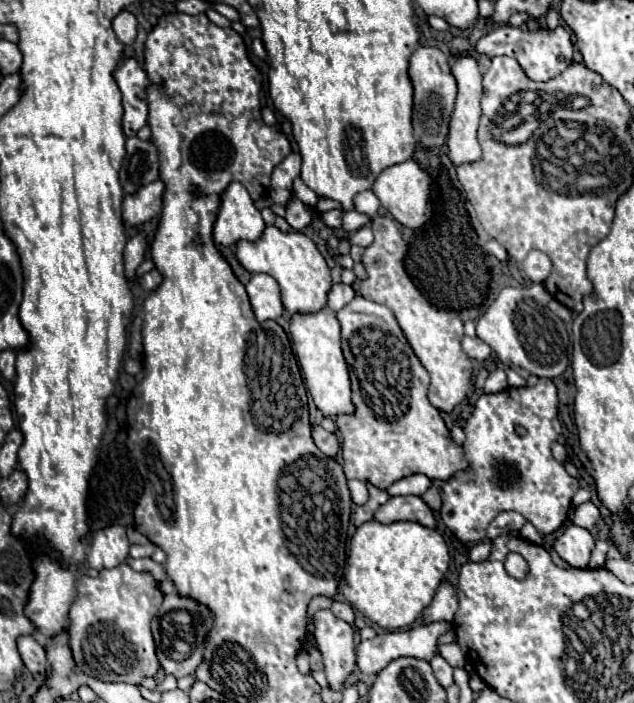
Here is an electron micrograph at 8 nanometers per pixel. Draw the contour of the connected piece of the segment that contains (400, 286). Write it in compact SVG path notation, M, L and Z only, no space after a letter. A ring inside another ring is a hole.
M376 215L372 217L370 227L374 233L374 241L364 249L362 255L362 265L366 267L368 279L358 281L356 289L362 297L386 305L394 313L410 347L430 375L428 401L436 409L448 413L466 397L472 379L472 363L468 355L464 355L460 345L464 337L462 321L454 311L440 311L432 307L428 299L424 299L424 295L414 287L412 279L404 269L404 255L408 251L408 245L402 239L400 229L396 227L396 221L392 217Z

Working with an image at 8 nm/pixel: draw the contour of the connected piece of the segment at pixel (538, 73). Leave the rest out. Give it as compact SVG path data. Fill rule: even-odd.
M502 25L502 27L496 27L494 31L490 31L488 35L484 35L476 43L476 49L480 53L490 55L490 57L496 57L496 55L514 57L532 81L550 81L552 77L556 77L558 73L562 73L572 63L572 53L574 53L570 33L562 25L558 25L556 29L538 27L538 29L532 29L532 31L522 29L522 27Z

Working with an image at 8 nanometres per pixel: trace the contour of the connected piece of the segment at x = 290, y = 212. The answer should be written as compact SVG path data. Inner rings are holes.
M292 197L292 201L286 207L286 221L290 223L290 227L296 231L302 231L312 223L312 217L314 217L314 211L308 205L304 205L298 197Z

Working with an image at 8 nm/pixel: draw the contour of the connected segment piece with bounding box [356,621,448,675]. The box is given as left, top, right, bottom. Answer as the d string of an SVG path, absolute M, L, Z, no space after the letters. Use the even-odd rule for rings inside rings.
M446 621L430 623L430 625L416 625L406 631L380 633L374 639L360 641L360 645L356 649L356 665L364 675L372 675L372 673L380 673L390 661L394 661L398 657L416 657L416 659L430 661L434 655L438 655L438 637L446 631L446 625L448 625Z

